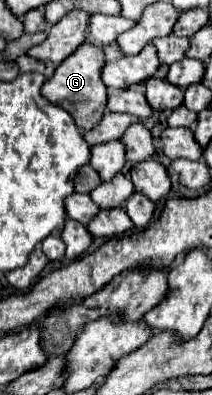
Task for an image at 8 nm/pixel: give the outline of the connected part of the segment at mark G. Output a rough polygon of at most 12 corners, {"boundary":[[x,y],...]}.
{"boundary":[[83,43],[43,83],[81,131],[105,115],[103,49]]}

